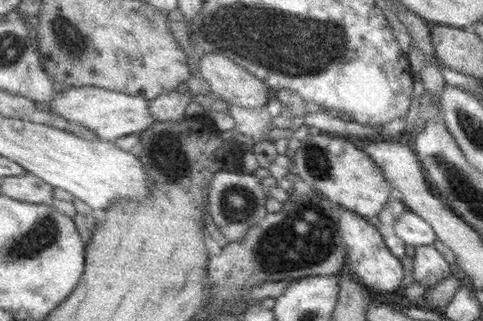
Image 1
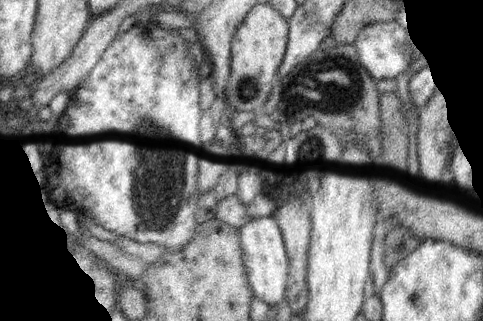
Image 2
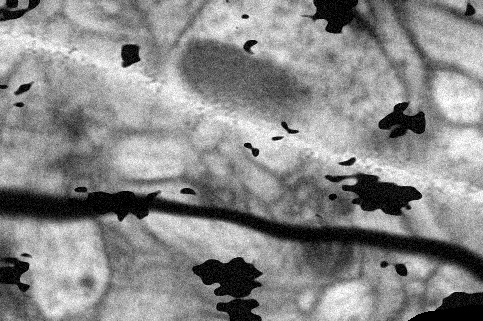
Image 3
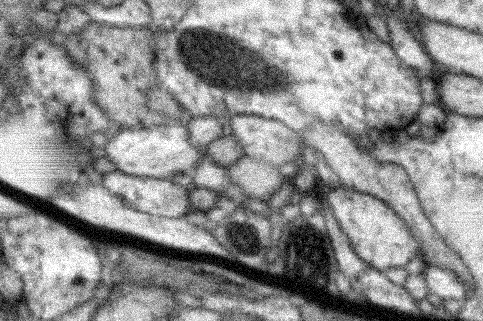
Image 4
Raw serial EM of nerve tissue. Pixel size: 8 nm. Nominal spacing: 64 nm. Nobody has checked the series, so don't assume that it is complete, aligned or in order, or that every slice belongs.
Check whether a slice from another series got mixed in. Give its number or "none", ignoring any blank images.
none

